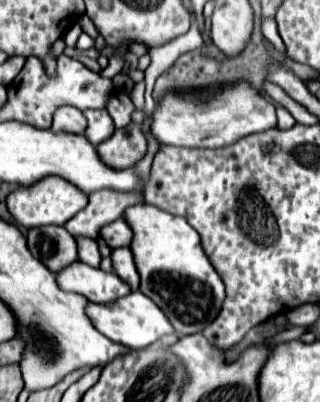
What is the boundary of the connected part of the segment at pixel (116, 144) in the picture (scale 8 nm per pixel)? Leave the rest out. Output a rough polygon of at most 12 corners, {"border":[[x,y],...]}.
{"border":[[141,124],[115,130],[97,146],[101,162],[123,170],[147,152]]}

